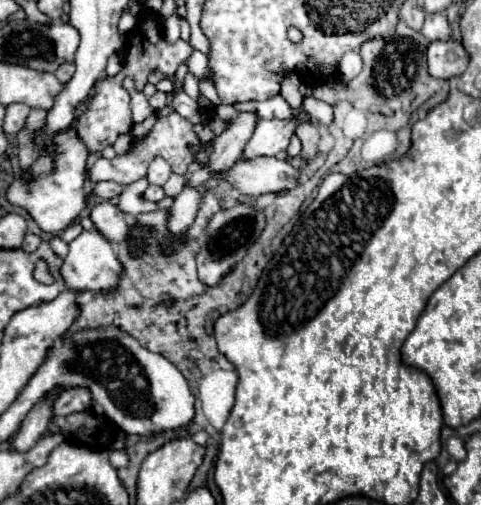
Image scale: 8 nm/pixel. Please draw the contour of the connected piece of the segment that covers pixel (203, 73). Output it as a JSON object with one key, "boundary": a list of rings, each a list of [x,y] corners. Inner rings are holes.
{"boundary":[[[195,50],[195,52],[191,54],[189,62],[187,62],[187,68],[189,68],[189,72],[191,72],[197,80],[209,80],[209,82],[213,82],[211,66],[209,66],[209,58],[207,58],[207,54]]]}

